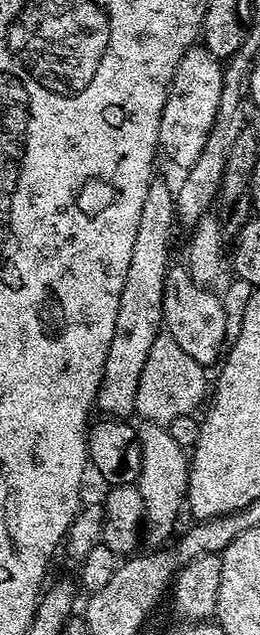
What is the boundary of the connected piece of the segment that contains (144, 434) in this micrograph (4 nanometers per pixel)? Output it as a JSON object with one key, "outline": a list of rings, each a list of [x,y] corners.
{"outline":[[[141,424],[138,436],[142,447],[142,467],[138,488],[144,504],[146,541],[147,544],[149,541],[149,546],[160,547],[172,537],[170,535],[176,525],[176,516],[179,515],[180,508],[182,510],[185,508],[190,457],[186,450],[171,438],[169,430],[163,425]]]}

